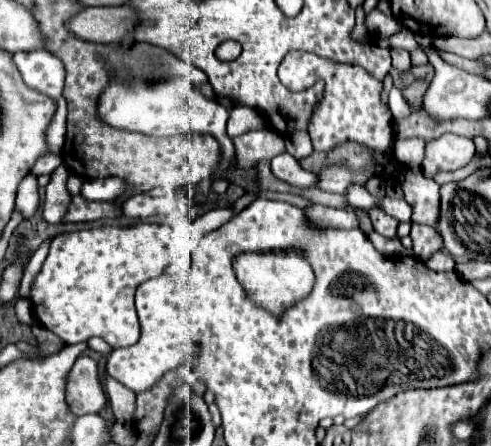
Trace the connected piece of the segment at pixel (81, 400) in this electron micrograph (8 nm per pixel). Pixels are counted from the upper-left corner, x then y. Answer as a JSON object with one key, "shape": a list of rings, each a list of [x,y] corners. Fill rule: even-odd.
{"shape":[[[81,355],[67,375],[67,403],[75,415],[99,413],[107,405],[105,391],[97,379],[95,359]]]}

